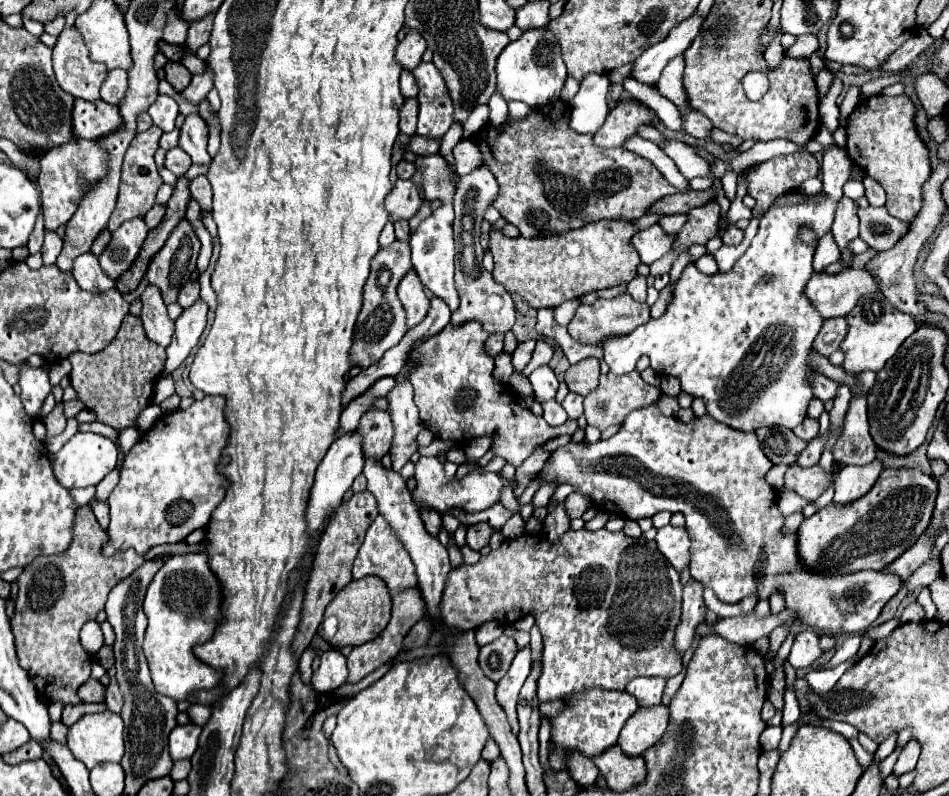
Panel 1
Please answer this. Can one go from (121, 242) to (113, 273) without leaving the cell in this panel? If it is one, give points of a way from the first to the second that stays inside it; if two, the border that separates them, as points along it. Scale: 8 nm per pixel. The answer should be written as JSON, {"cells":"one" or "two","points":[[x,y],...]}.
{"cells":"one","points":[[120,258]]}

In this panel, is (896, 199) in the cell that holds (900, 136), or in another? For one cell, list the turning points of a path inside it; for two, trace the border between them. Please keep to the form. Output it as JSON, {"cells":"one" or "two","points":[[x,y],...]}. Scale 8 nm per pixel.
{"cells":"one","points":[[894,186]]}

